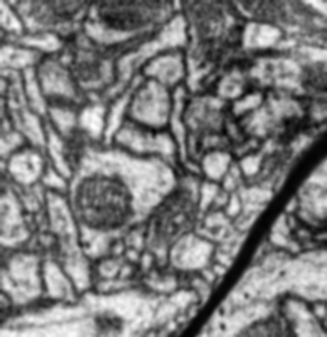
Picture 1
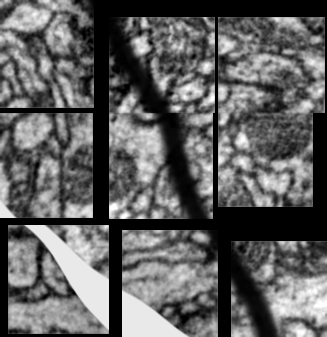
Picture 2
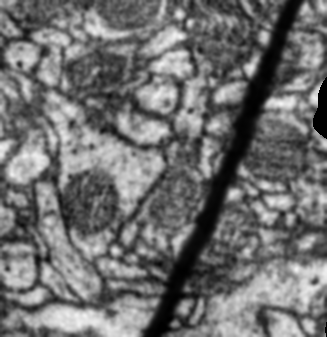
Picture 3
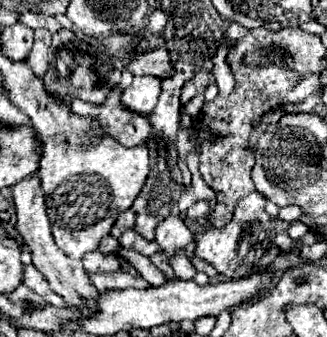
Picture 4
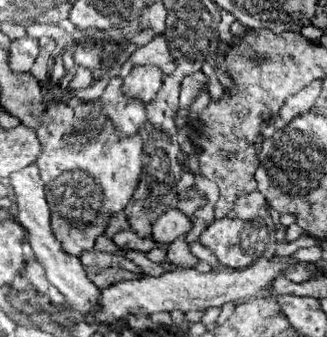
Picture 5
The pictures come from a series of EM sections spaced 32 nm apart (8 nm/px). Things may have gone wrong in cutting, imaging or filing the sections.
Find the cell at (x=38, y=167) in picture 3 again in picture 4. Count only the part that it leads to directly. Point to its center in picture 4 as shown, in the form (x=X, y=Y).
(x=17, y=159)

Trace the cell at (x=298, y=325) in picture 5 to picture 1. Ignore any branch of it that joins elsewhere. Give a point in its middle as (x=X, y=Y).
(x=309, y=330)

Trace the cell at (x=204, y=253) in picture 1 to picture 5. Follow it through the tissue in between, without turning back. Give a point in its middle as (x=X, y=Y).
(x=171, y=225)

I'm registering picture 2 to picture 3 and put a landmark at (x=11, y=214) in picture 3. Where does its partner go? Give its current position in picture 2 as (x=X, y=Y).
(x=4, y=191)

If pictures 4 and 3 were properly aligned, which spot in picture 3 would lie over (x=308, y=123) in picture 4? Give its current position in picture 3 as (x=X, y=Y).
(x=289, y=118)

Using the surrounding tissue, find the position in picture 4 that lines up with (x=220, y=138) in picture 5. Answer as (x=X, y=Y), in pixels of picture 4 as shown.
(x=214, y=135)

